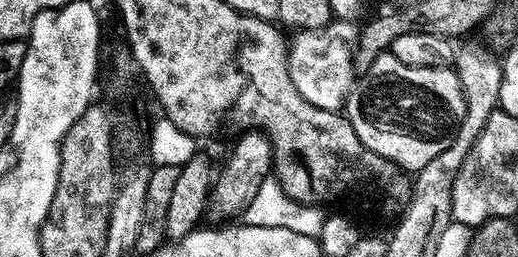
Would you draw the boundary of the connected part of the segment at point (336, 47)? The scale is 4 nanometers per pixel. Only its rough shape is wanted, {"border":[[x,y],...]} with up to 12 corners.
{"border":[[360,27],[294,33],[288,70],[308,103],[340,111],[357,80]]}

